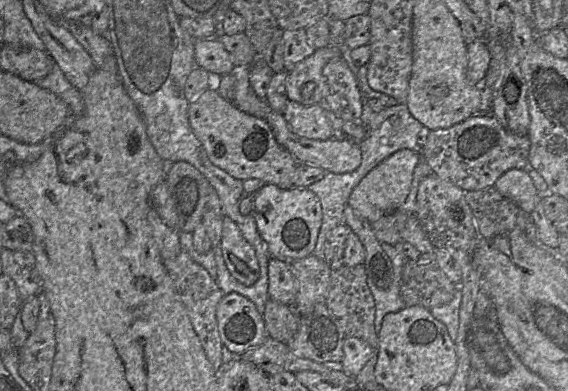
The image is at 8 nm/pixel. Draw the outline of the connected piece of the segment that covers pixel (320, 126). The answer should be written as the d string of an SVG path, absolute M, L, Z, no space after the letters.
M289 101L281 114L296 135L318 140L335 137L336 118L319 104L306 106Z

